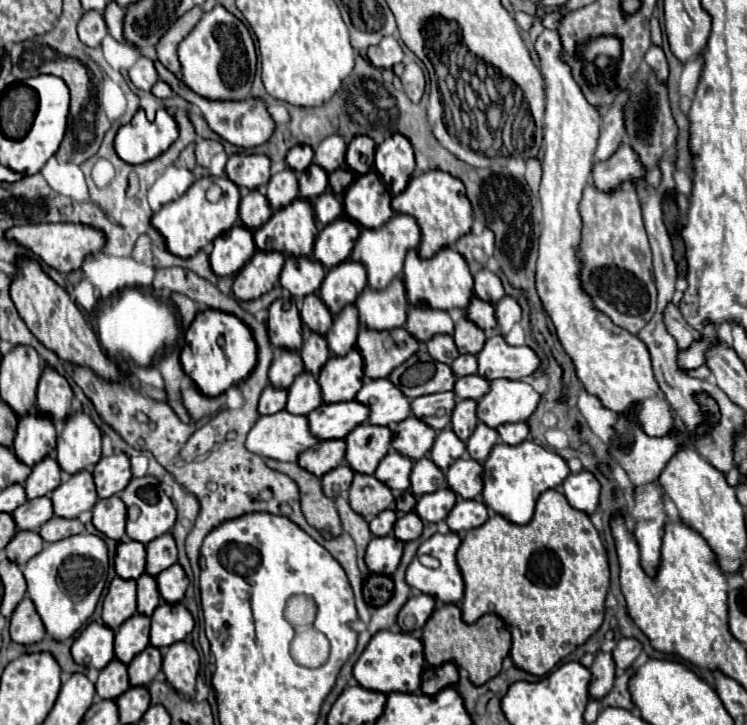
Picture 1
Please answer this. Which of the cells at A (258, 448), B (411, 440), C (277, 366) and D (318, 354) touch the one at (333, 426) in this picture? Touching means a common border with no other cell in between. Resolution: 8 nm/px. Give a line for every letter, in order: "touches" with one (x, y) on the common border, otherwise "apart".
A: touches (310, 431)
B: apart
C: apart
D: apart

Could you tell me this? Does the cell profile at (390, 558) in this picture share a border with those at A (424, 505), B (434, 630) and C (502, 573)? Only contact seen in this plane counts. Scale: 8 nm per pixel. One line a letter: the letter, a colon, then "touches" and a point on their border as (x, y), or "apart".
A: apart
B: apart
C: apart

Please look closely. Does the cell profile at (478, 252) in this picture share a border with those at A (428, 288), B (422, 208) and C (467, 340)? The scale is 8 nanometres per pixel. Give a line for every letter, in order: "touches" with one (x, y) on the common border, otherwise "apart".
A: touches (462, 256)
B: touches (461, 238)
C: apart

